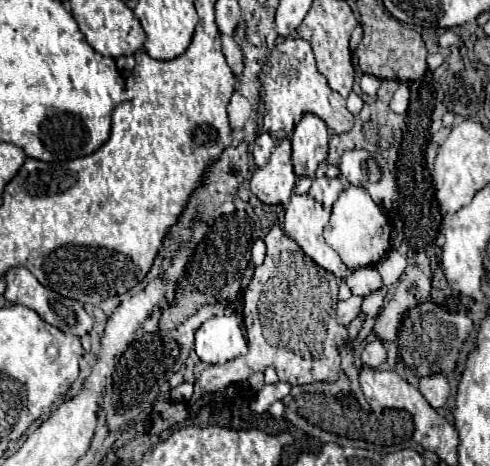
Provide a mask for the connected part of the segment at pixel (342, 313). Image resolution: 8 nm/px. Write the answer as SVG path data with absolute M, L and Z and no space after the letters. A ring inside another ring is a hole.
M353 295L351 299L347 301L339 301L339 307L337 307L337 321L341 325L349 325L361 311L361 303L363 303L363 297L359 295Z

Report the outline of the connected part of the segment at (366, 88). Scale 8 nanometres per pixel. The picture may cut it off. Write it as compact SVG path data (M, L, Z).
M363 75L363 79L361 79L361 89L363 89L363 93L367 93L367 95L371 95L371 97L377 93L379 85L381 85L381 81L379 81L377 77L373 77L373 75Z

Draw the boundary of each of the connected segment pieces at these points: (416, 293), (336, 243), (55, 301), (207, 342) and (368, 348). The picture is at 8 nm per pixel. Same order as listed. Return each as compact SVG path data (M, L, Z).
M407 267L403 277L399 279L393 295L383 305L379 319L375 321L375 333L383 341L395 341L399 337L399 325L403 325L403 317L407 309L419 305L419 301L431 299L431 275L423 273L419 267Z
M347 187L333 205L331 219L325 227L325 241L333 247L347 269L357 271L361 267L377 265L389 251L391 225L385 211L371 199L367 189L363 187Z
M17 265L17 267L9 269L3 279L5 279L5 283L7 283L5 293L3 293L3 297L5 297L7 301L31 307L33 311L37 311L37 315L39 315L43 321L55 325L57 329L61 329L61 331L65 331L65 333L71 333L71 335L81 337L81 335L85 335L85 333L91 331L93 319L85 313L83 303L73 301L73 299L67 299L67 297L63 297L63 295L59 295L59 293L43 287L23 265Z
M235 315L211 317L195 333L195 353L203 363L221 365L245 351L247 341Z
M367 341L361 349L361 363L367 367L377 369L381 363L387 359L387 349L383 347L381 341Z

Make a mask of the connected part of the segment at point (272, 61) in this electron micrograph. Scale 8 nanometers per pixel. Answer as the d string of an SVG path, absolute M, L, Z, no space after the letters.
M285 39L279 43L271 55L269 55L269 75L263 83L265 91L265 119L263 119L263 129L271 133L275 139L285 139L293 133L295 123L301 119L303 113L315 113L319 115L327 127L341 135L349 133L353 129L353 115L345 107L345 99L331 91L327 85L327 79L317 71L315 59L313 59L313 49L307 41L303 39Z

